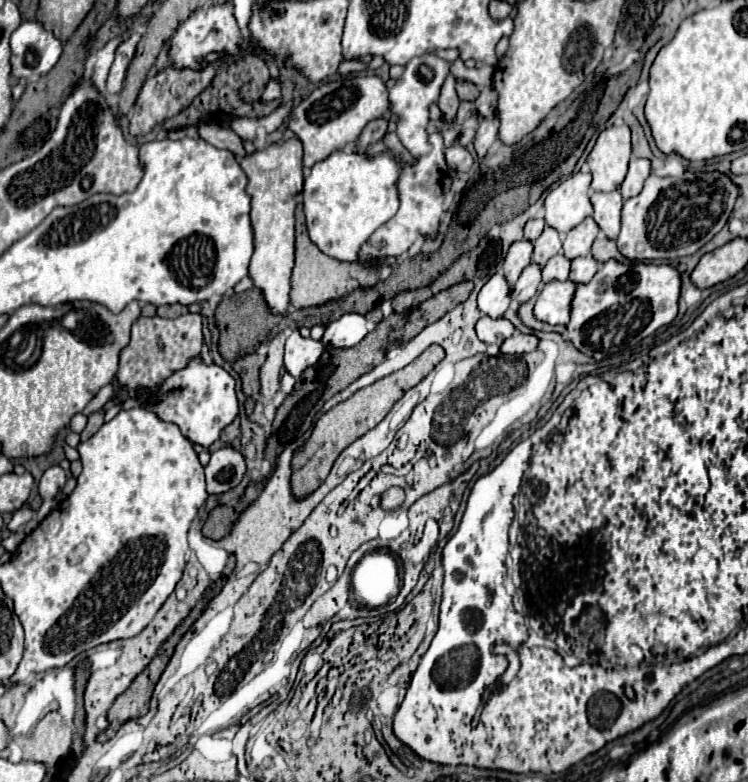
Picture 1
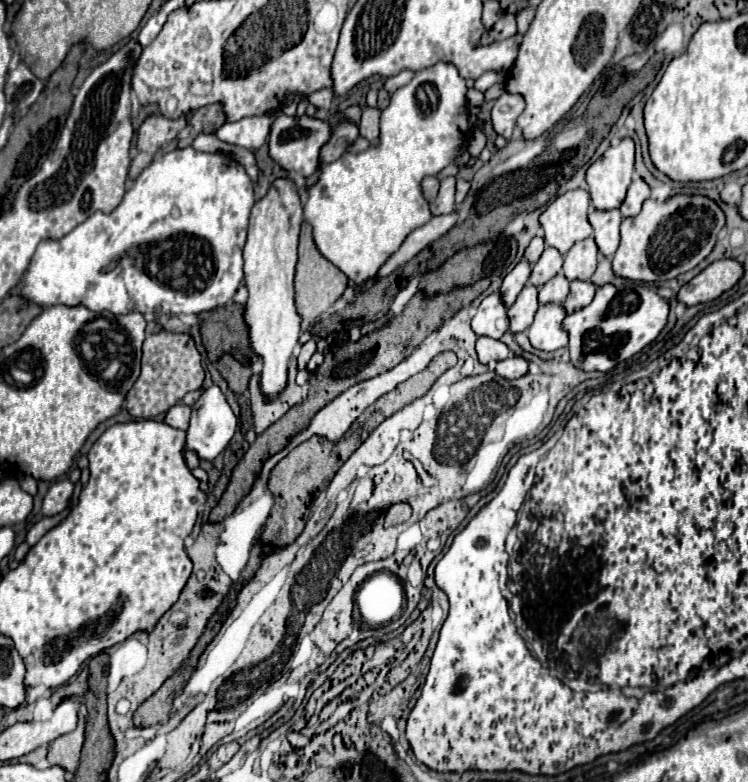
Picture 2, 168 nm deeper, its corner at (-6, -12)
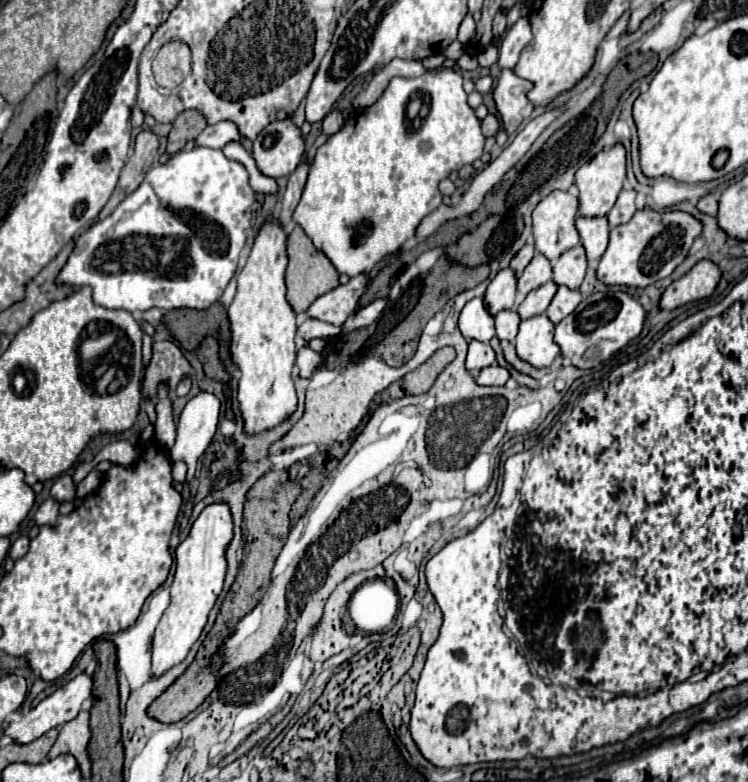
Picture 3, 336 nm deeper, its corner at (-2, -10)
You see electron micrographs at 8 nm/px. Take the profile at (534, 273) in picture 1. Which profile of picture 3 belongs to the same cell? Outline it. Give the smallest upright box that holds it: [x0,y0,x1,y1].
[494,310,520,340]

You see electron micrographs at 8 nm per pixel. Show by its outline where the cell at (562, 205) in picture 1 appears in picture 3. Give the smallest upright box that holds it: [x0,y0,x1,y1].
[532,192,580,264]

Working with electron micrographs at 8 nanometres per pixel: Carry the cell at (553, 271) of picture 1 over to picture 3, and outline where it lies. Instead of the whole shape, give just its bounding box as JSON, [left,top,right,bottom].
[516,282,558,320]

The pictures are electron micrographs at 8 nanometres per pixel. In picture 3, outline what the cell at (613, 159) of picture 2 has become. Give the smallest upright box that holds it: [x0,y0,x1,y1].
[576,144,626,216]

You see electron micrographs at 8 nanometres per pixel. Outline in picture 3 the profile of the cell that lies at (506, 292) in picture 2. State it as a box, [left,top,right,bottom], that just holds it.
[484,268,516,316]

